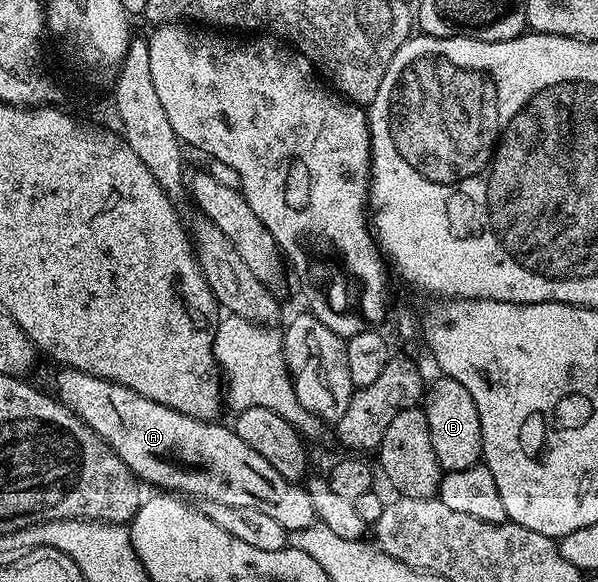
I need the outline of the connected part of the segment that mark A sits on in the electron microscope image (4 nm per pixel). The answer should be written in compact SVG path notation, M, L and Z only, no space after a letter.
M64 368L61 369L61 371L61 374L56 378L56 390L54 389L55 397L58 398L66 408L73 410L73 412L75 412L77 416L80 417L80 419L82 419L82 421L87 424L87 426L91 428L92 431L96 433L109 448L111 448L111 450L114 451L114 453L126 464L126 468L130 468L130 472L135 474L141 483L147 484L147 482L149 482L150 485L156 486L152 488L159 488L164 492L175 492L180 496L189 496L188 494L193 494L194 497L200 498L199 500L203 500L204 502L217 502L218 504L230 504L234 508L256 510L259 514L265 514L274 520L278 520L278 524L282 524L282 528L289 532L294 530L305 530L306 528L317 525L314 503L310 500L307 489L305 489L303 485L295 482L287 482L282 476L278 476L278 472L274 472L274 467L272 467L261 454L254 452L254 448L250 448L250 444L246 444L246 440L242 440L242 436L238 436L231 425L219 426L219 421L216 420L203 422L194 416L186 416L182 412L178 412L169 406L158 404L146 396L138 396L138 392L134 392L122 384L108 382L104 378L95 378L92 374L87 374L81 370Z

